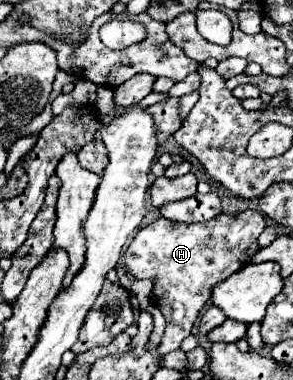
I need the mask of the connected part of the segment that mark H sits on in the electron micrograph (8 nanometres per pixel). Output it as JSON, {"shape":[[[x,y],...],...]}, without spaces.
{"shape":[[[247,209],[235,215],[219,213],[207,223],[177,223],[159,217],[139,229],[123,255],[123,263],[135,279],[153,281],[151,299],[167,319],[165,335],[159,343],[159,355],[179,349],[181,341],[191,335],[199,311],[209,299],[211,287],[245,267],[251,261],[249,249],[255,249],[255,253],[261,249],[257,237],[265,229],[265,223],[267,217],[263,213]]]}

